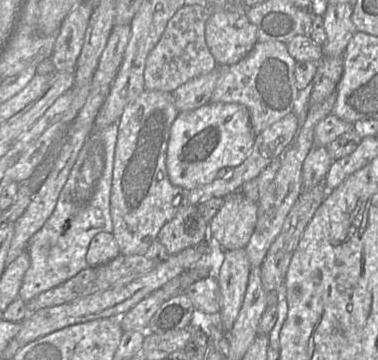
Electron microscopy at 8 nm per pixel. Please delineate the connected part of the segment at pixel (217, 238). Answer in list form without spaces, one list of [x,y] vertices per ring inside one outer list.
[[[242,192],[224,197],[224,203],[209,221],[209,239],[226,251],[245,248],[257,223],[258,205]]]

